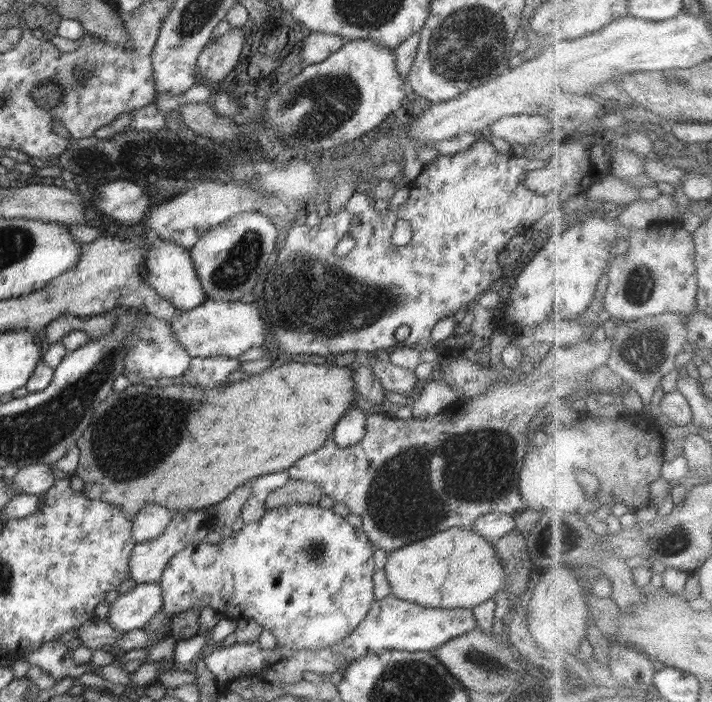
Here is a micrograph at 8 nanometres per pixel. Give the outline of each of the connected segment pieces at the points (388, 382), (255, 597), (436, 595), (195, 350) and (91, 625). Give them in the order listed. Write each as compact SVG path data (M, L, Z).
M372 359L370 364L376 378L381 382L385 390L391 390L400 394L408 394L416 388L418 378L414 371L396 366L393 362Z
M296 504L287 505L278 509L268 510L264 513L261 520L251 522L244 526L239 532L234 532L229 538L222 538L220 544L212 545L205 540L200 545L186 546L180 550L164 568L162 576L158 583L163 591L163 611L164 614L172 617L174 615L186 612L186 610L200 610L204 607L210 607L220 616L228 617L234 620L252 619L258 622L264 629L270 630L276 637L277 644L286 646L289 649L314 649L322 650L334 644L340 644L352 630L364 621L366 614L370 611L375 602L374 594L374 561L372 553L375 547L368 541L366 534L362 529L354 528L348 524L347 518L335 514L331 509L321 508L319 505Z
M452 528L388 553L383 571L388 583L391 584L391 594L400 600L434 609L473 610L493 599L496 592L506 586L506 579L504 579L506 571L494 550L494 543L488 542L474 530Z
M208 298L192 310L181 311L168 321L176 340L191 357L228 357L238 359L242 352L262 346L269 337L268 326L258 308L241 301L217 301Z
M95 619L84 622L82 626L76 628L78 639L82 640L82 645L94 650L105 648L118 642L120 638L126 636L126 632L116 630L108 621Z

